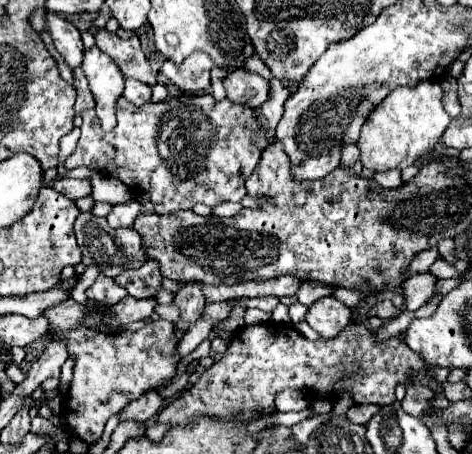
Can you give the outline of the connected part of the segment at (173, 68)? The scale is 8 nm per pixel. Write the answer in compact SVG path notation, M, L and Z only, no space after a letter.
M198 51L192 53L182 65L174 65L172 61L166 61L162 67L162 73L182 91L206 91L210 87L210 69L212 69L212 59Z

